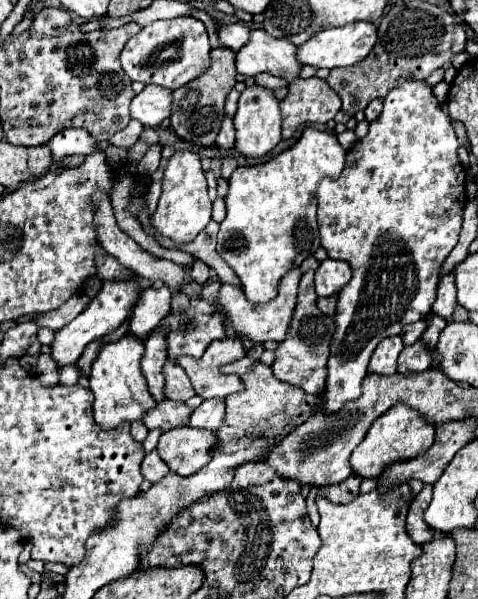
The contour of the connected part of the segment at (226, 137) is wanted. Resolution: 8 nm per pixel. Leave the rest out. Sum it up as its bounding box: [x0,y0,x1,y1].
[215,116,235,152]

